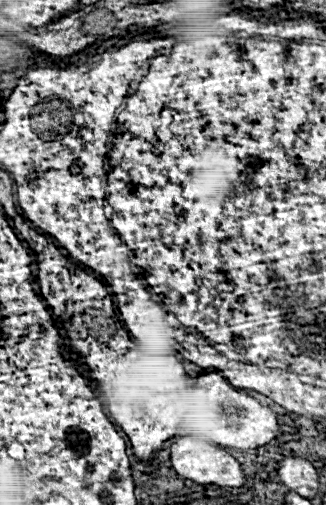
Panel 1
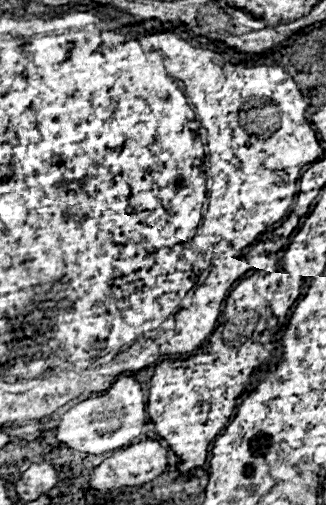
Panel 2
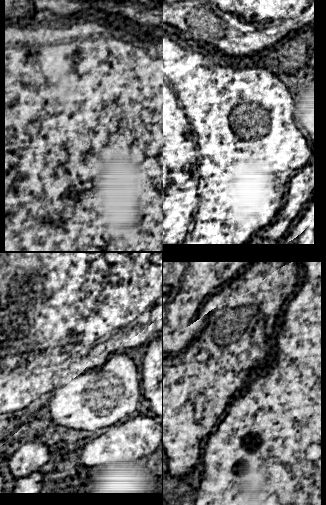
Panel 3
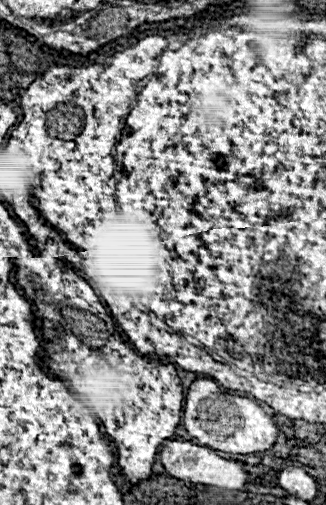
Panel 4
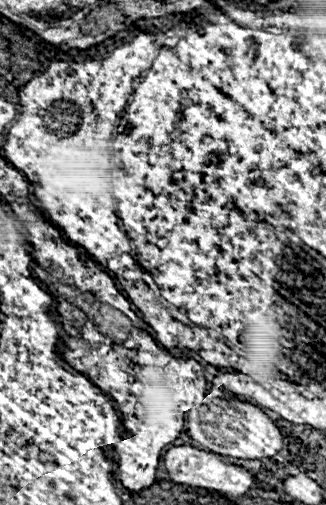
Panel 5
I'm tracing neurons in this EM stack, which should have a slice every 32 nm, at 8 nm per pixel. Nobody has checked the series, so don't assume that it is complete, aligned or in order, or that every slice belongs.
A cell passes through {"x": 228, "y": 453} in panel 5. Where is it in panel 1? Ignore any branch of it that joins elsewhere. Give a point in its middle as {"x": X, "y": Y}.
{"x": 233, "y": 420}

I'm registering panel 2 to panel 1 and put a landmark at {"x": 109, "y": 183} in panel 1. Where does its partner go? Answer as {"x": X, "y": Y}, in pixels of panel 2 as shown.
{"x": 203, "y": 180}

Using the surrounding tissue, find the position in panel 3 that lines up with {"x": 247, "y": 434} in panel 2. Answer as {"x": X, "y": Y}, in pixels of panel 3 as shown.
{"x": 239, "y": 431}

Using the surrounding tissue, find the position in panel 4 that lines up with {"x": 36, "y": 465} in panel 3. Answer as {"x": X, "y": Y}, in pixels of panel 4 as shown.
{"x": 286, "y": 487}

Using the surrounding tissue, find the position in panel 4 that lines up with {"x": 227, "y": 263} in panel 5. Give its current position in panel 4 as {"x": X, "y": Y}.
{"x": 205, "y": 270}

